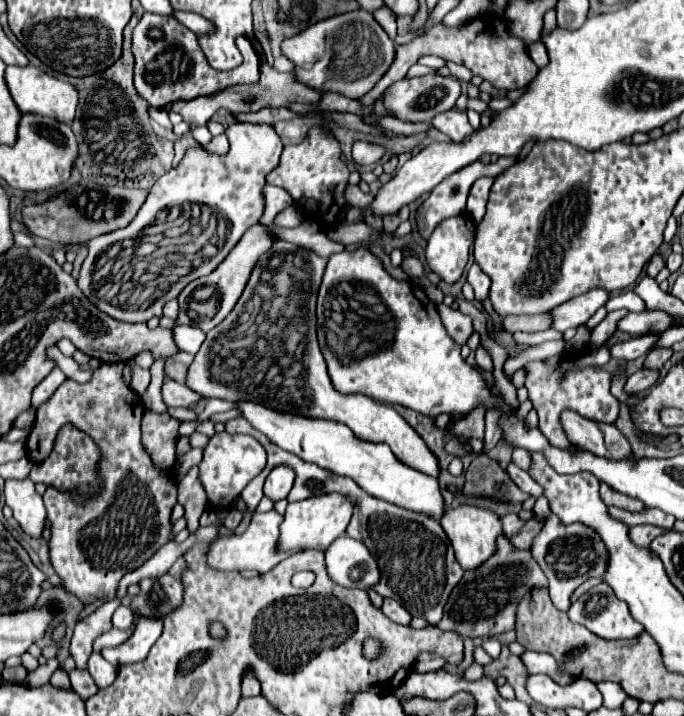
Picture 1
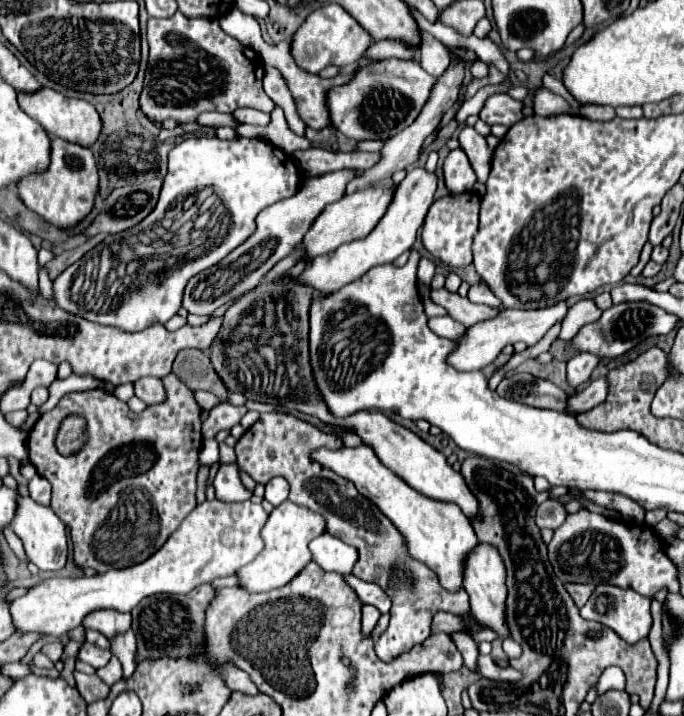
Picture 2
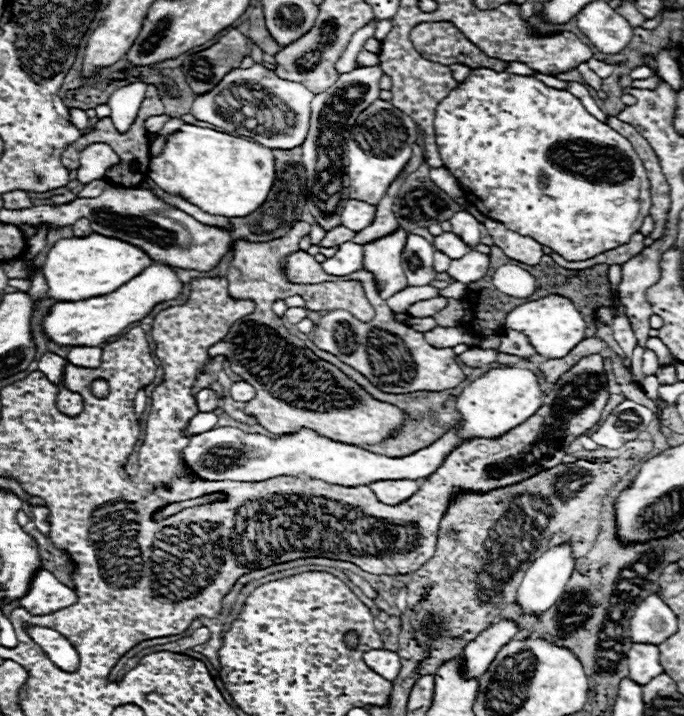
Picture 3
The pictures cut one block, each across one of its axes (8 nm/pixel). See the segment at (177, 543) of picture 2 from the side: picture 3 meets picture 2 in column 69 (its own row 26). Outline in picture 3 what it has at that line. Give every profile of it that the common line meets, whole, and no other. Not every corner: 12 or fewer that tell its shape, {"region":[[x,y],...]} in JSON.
{"region":[[608,2],[576,16],[580,32],[602,54],[618,54],[632,26]]}

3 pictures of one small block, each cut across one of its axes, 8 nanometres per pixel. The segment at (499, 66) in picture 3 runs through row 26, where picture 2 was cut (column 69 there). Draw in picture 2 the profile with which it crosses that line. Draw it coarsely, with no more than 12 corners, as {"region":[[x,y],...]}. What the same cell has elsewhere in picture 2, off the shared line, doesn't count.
{"region":[[66,416],[56,436],[56,450],[74,456],[84,448],[86,420]]}

